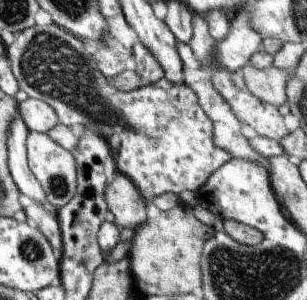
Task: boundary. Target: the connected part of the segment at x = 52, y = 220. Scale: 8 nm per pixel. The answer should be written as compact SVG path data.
M22 192L20 193L19 202L23 209L21 217L27 222L28 226L38 228L46 236L56 259L60 261L60 258L62 258L62 238L60 226L57 222L57 214L46 210L44 206L40 206L38 202L34 202L32 198L28 198Z

